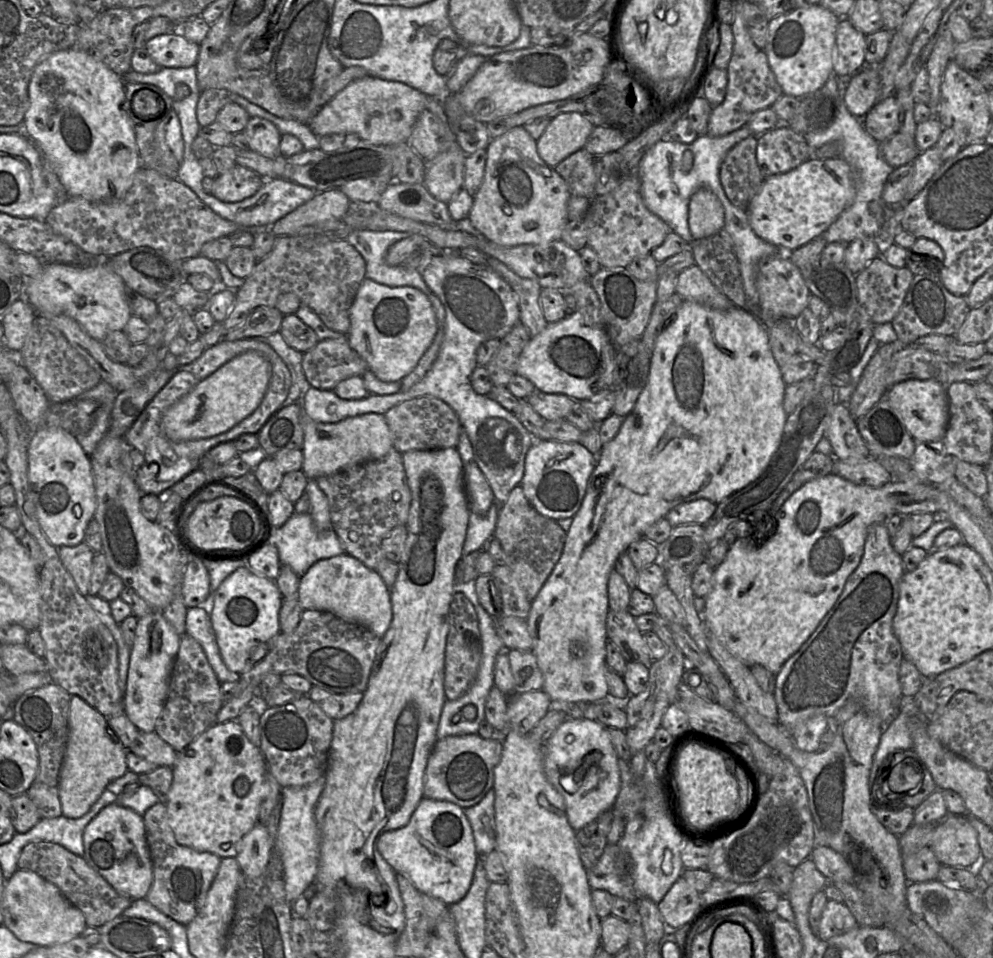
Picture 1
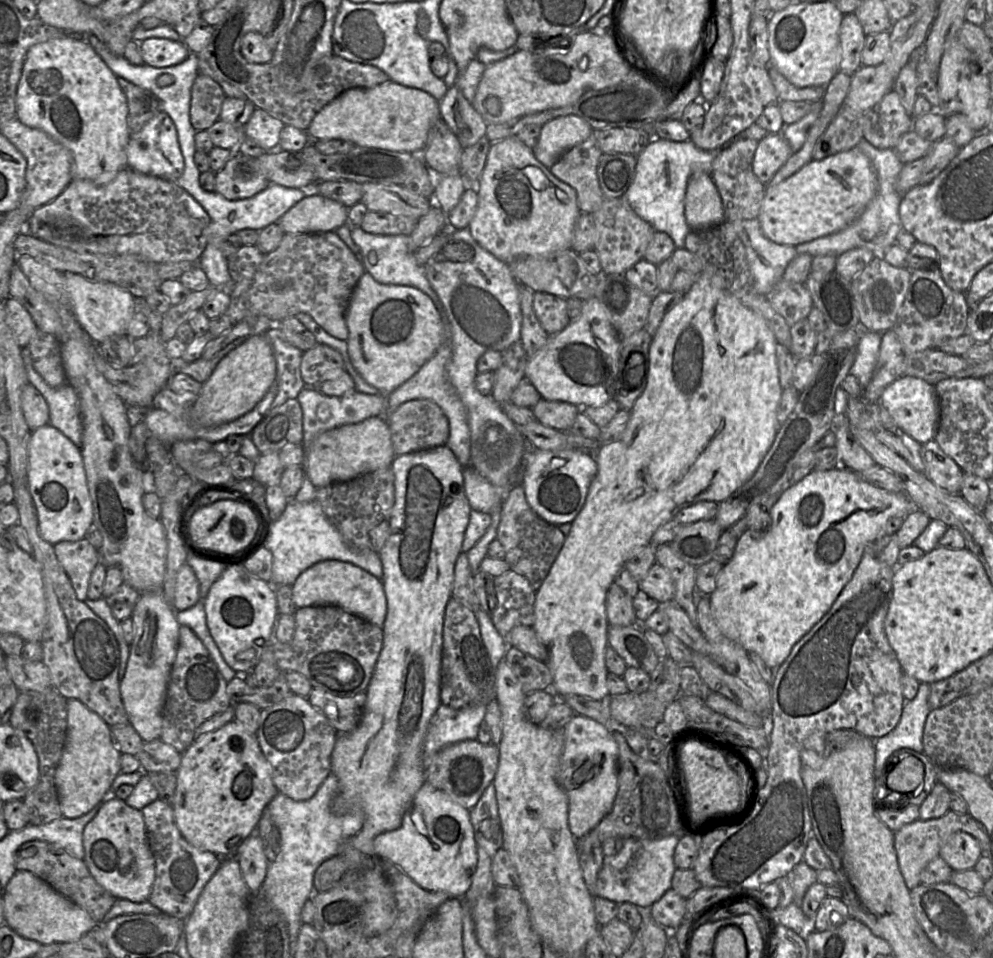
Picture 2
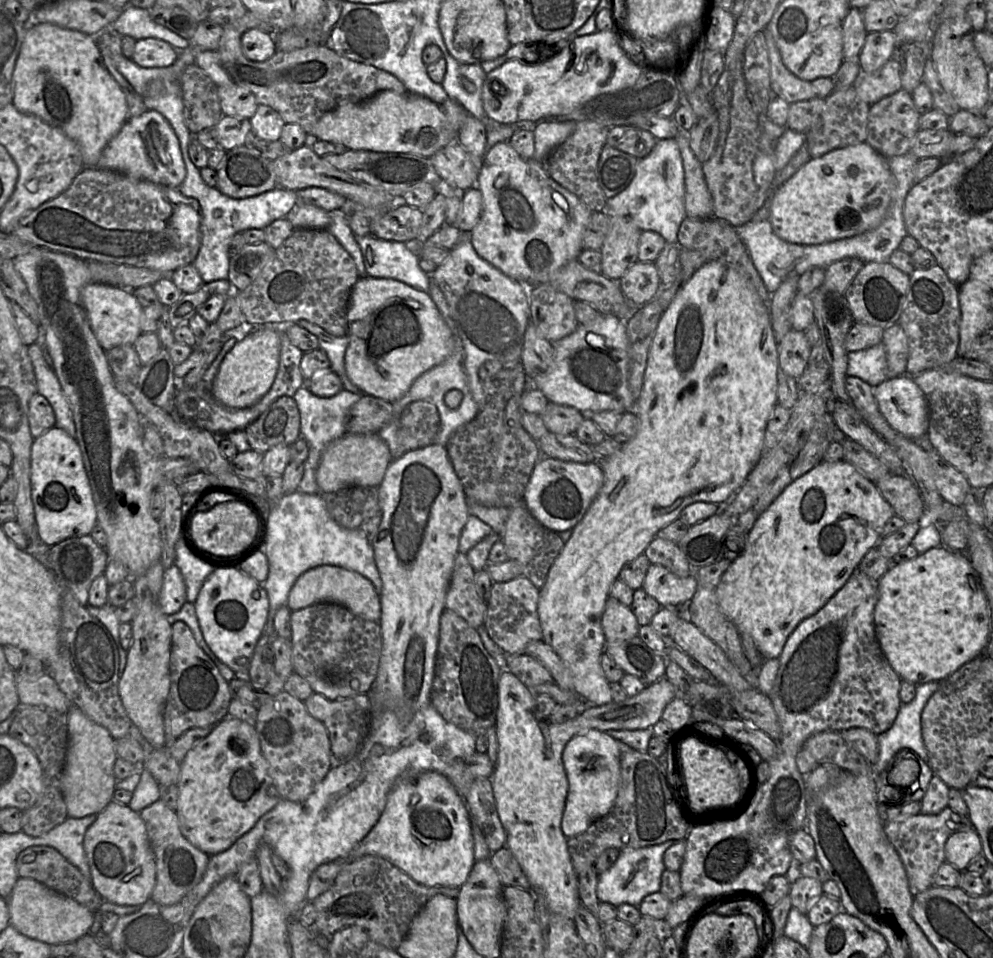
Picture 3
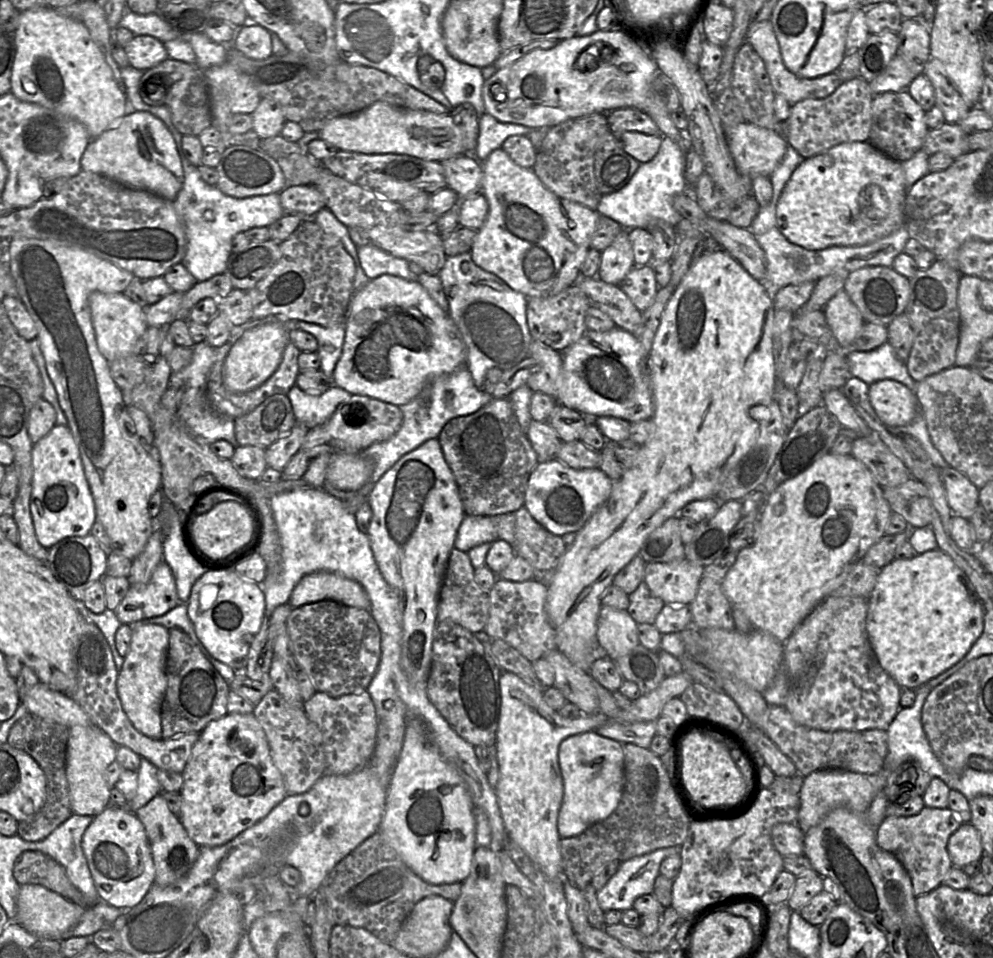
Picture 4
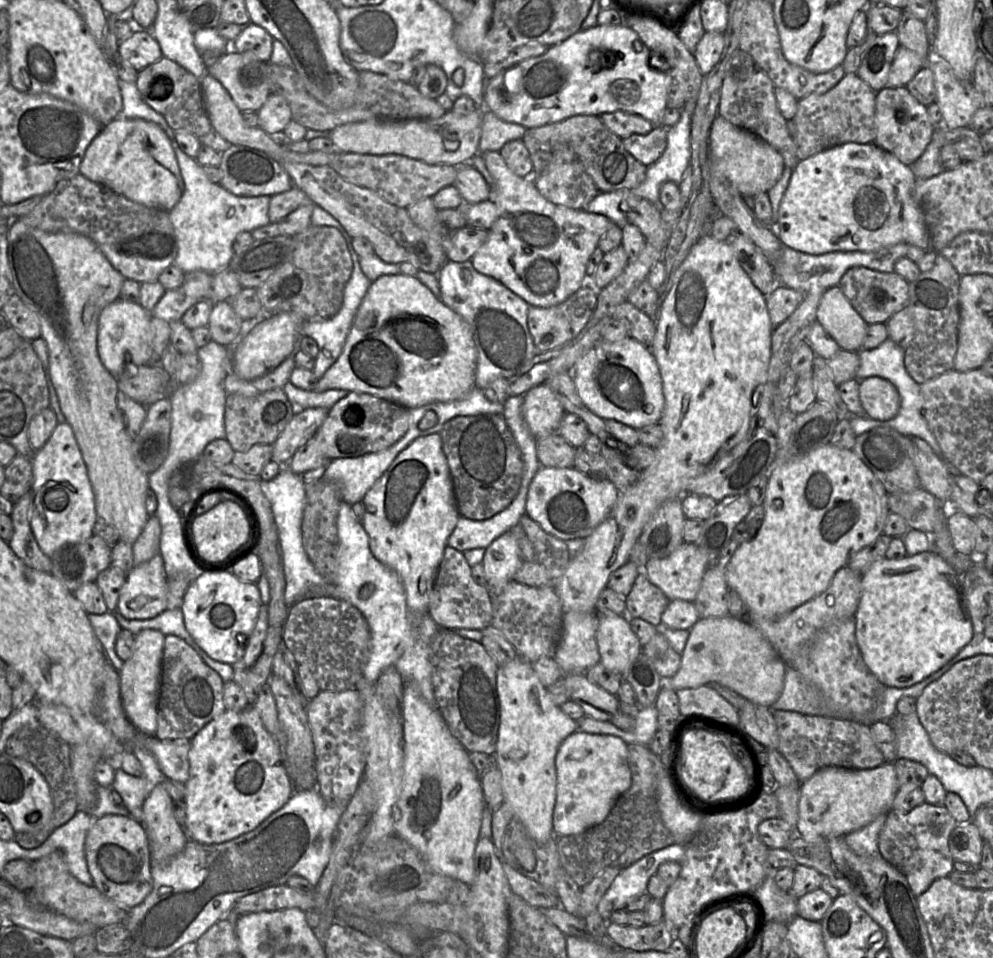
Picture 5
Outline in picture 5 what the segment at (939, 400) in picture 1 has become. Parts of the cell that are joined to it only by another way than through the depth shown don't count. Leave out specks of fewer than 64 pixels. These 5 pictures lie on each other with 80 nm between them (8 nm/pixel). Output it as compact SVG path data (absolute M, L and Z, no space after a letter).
M872 376L859 381L859 397L865 415L871 419L887 421L900 409L900 395L889 380Z

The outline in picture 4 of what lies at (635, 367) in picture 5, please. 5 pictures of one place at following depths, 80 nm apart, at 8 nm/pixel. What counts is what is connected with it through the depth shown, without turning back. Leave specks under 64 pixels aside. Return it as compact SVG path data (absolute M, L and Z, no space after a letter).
M614 327L607 332L586 330L583 336L562 352L562 370L556 380L556 402L586 418L611 416L629 423L649 420L654 399L646 353L631 333Z

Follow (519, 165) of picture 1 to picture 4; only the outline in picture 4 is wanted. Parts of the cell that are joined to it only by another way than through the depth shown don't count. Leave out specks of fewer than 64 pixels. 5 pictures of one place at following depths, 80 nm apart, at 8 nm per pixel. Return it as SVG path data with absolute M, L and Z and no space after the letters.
M498 148L494 150L483 162L483 178L481 183L481 192L488 200L489 212L483 226L478 230L475 241L472 245L471 255L477 266L483 270L495 274L501 278L513 290L524 294L527 298L553 296L564 289L574 285L581 276L581 267L591 249L590 242L596 231L600 214L582 204L560 198L550 191L538 178L533 169L526 169L517 165L503 150Z

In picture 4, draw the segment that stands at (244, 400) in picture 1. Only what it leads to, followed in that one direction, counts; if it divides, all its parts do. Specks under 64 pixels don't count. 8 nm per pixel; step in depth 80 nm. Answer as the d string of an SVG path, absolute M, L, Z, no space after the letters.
M271 318L258 324L244 334L231 347L222 367L225 386L233 392L247 392L266 382L279 367L283 352L290 342L288 323L291 320Z

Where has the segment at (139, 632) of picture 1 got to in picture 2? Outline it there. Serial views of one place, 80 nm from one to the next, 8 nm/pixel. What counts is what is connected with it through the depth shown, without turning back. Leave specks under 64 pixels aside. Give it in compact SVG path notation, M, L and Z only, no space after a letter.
M140 593L133 607L134 638L119 690L128 721L143 742L160 739L162 709L179 640L176 612L166 603L163 593Z

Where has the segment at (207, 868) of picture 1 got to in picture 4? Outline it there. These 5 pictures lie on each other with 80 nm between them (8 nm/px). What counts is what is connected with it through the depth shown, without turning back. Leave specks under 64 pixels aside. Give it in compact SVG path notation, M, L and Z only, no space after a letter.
M161 793L138 809L135 815L143 824L150 844L155 866L154 883L162 887L175 884L195 863L199 855L199 846L189 838L179 818L170 811Z

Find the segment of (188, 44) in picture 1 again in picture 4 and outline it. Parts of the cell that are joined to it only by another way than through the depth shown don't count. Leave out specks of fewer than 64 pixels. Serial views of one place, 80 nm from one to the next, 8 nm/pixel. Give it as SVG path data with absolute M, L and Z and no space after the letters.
M150 35L134 36L124 49L130 65L142 71L169 58L164 43Z

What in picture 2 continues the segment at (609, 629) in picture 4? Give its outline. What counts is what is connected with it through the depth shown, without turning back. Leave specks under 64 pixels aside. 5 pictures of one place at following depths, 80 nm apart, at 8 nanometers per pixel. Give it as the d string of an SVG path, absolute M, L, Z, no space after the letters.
M612 582L606 594L606 616L609 625L635 625L637 618L632 598L616 583Z

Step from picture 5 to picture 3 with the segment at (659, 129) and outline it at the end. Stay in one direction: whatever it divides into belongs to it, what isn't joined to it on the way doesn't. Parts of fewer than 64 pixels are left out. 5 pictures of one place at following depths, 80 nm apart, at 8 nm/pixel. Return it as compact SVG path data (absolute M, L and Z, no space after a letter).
M616 126L608 130L606 144L637 159L646 157L657 143L650 132L635 126Z

